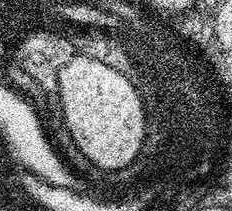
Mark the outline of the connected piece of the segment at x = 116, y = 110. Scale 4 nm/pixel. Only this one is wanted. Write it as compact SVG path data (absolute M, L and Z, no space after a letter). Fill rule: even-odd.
M74 55L67 65L61 69L59 80L59 105L63 110L61 120L67 124L67 134L73 138L73 142L94 164L108 164L110 168L115 164L126 163L131 159L133 150L139 148L139 136L141 135L141 123L146 120L148 114L138 89L130 84L129 75L117 70L109 70L102 62L93 62L93 58L85 58Z

